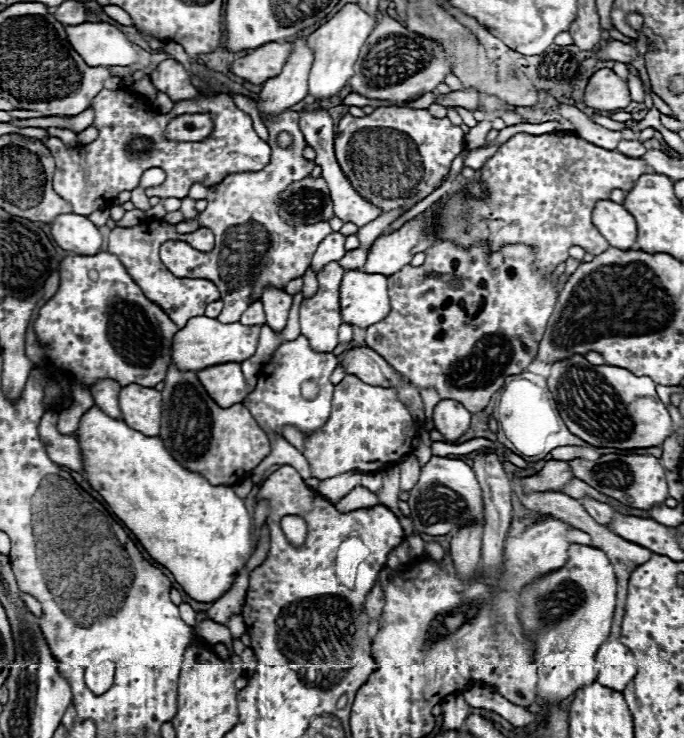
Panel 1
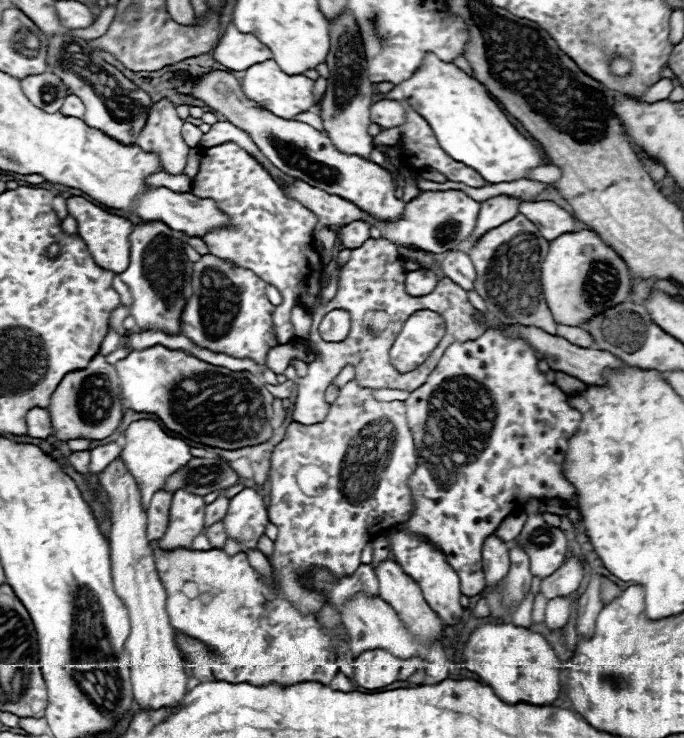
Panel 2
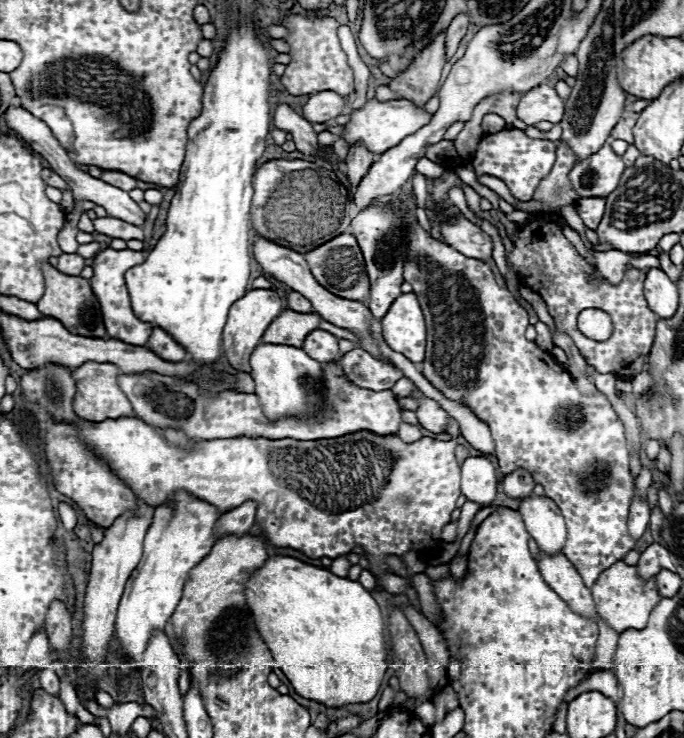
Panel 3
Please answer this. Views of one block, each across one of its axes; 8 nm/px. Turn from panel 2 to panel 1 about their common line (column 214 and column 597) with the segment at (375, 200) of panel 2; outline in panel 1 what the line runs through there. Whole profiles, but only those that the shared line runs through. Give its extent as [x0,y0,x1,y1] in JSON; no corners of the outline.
[584,70,632,114]

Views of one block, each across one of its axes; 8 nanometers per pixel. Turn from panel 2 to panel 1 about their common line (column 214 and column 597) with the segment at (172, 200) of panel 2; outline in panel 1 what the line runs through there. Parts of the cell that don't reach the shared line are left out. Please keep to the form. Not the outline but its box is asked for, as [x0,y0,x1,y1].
[592,200,636,250]

